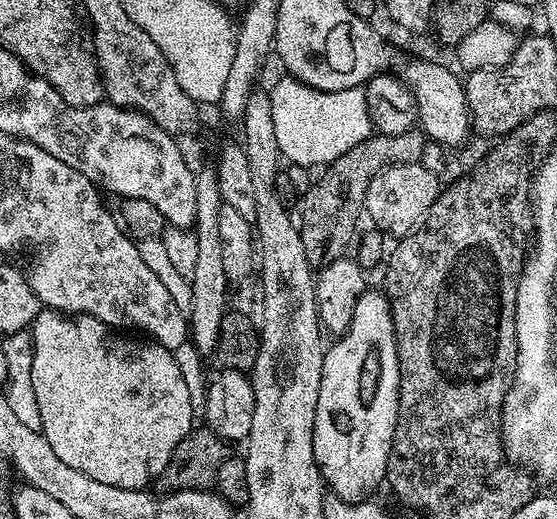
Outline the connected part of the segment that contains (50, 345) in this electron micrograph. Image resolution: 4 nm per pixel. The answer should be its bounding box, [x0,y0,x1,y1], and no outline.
[32,308,196,490]

